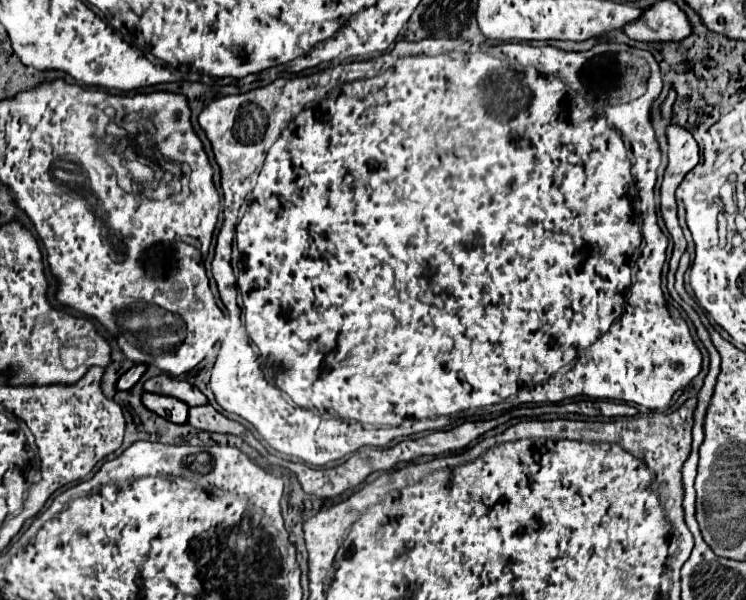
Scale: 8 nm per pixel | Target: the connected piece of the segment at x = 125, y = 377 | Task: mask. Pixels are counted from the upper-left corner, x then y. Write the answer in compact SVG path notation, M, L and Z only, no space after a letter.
M138 364L138 366L132 366L126 374L122 374L120 378L118 378L118 382L116 382L116 388L118 390L130 390L138 380L140 380L140 376L144 374L144 370L146 370L146 366L144 364Z

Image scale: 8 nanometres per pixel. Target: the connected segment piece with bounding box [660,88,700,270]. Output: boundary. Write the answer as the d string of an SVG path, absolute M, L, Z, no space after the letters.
M670 88L666 100L662 102L660 106L660 114L664 120L668 120L668 126L666 126L666 140L668 140L668 166L666 166L666 172L664 172L664 180L662 180L662 188L660 188L660 212L662 212L662 218L666 222L666 228L672 236L672 242L674 242L674 252L672 252L672 258L670 258L670 268L674 270L678 266L678 260L680 256L686 252L686 240L684 240L684 234L682 234L682 228L678 224L678 216L676 216L676 200L674 200L674 192L678 188L678 184L682 182L682 178L698 164L698 144L694 140L694 136L680 124L672 122L674 120L674 114L672 114L672 108L674 108L674 102L676 102L676 90Z

